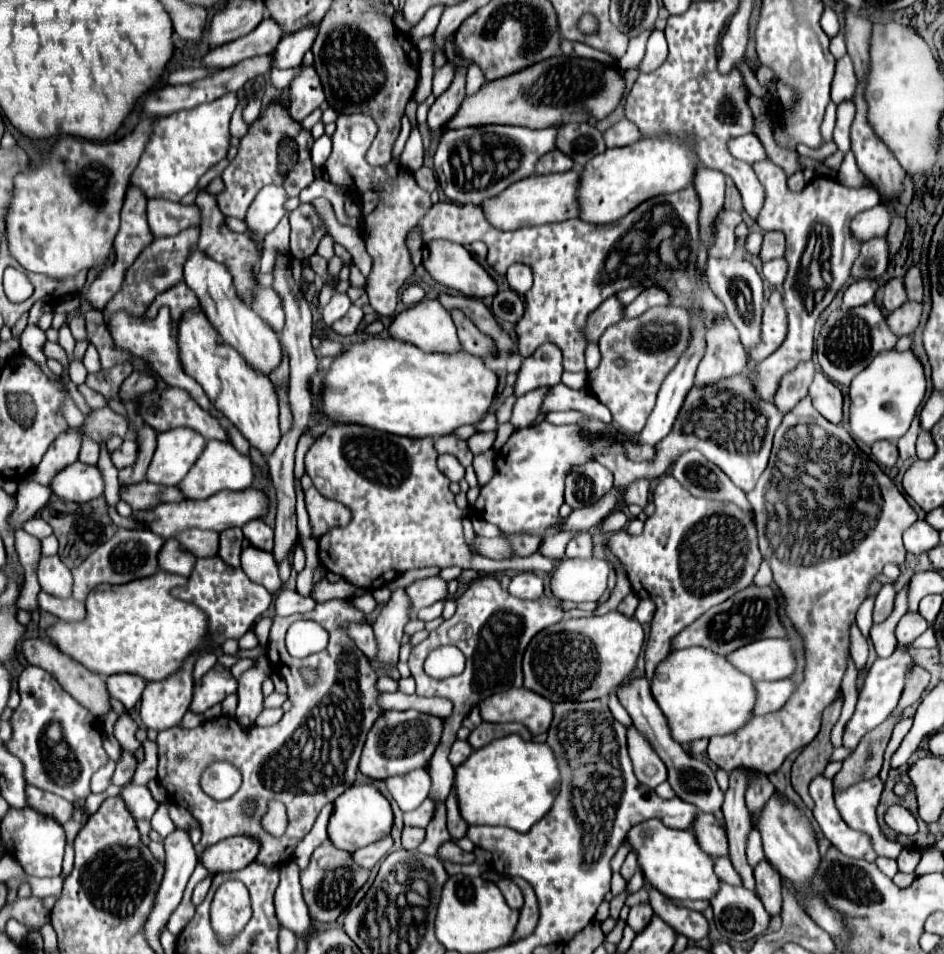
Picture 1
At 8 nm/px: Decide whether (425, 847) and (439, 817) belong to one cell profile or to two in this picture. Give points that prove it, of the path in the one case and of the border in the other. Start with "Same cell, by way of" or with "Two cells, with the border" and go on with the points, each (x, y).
Same cell, by way of (436, 833)

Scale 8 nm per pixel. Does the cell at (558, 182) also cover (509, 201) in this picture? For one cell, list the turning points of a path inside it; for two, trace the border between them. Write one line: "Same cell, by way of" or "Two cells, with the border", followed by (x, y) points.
Same cell, by way of (533, 197)

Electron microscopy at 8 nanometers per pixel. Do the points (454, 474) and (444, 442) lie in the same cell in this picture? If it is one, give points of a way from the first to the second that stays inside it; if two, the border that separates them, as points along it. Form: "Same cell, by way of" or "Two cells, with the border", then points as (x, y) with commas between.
Two cells, with the border (446, 454), (455, 455), (455, 457), (457, 457), (457, 459), (459, 460), (459, 463), (461, 463), (461, 465), (465, 468)

